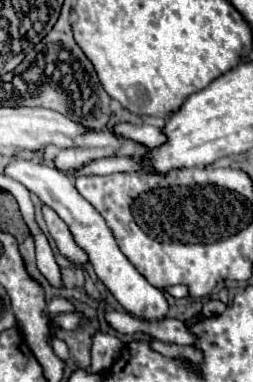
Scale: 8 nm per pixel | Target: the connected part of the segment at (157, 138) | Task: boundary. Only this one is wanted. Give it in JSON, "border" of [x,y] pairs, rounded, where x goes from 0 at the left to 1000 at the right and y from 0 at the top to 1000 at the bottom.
{"border":[[[486,319],[486,325],[455,330],[455,346],[470,346],[478,356],[494,356],[526,372],[573,377],[589,387],[613,387],[652,372],[652,351],[644,351],[636,330],[526,330],[526,325]]]}

